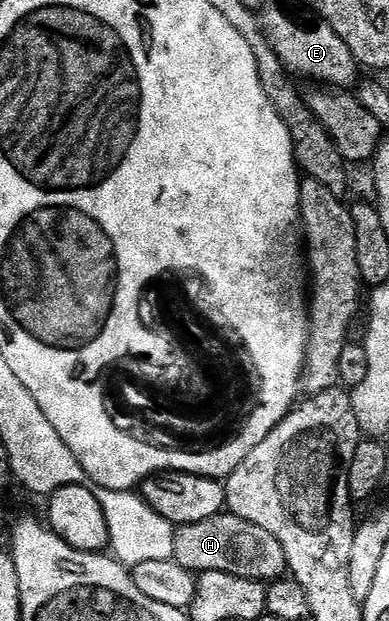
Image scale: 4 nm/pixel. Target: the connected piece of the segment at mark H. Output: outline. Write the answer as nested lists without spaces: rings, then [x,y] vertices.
[[[231,514],[206,518],[206,522],[179,525],[172,560],[193,574],[221,572],[234,574],[234,578],[261,582],[279,580],[288,572],[286,554],[279,542],[269,532],[262,530],[262,526]]]

